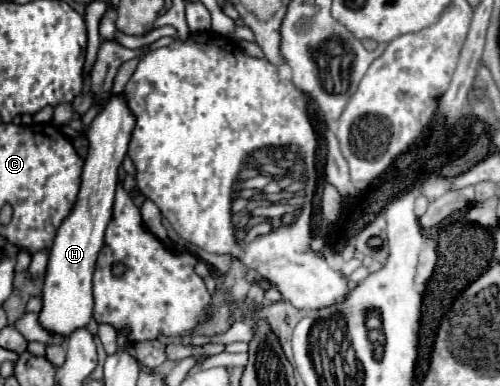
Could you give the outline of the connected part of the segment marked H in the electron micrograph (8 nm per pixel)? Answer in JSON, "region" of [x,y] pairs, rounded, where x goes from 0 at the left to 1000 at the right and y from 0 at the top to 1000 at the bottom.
{"region":[[[246,246],[222,251],[206,288],[186,308],[174,334],[178,360],[178,402],[170,412],[166,453],[162,453],[162,495],[142,557],[126,573],[106,624],[90,733],[86,733],[86,795],[78,806],[78,837],[94,863],[110,863],[118,873],[138,873],[146,858],[174,847],[186,821],[186,749],[182,718],[190,697],[194,661],[206,640],[206,604],[222,567],[222,536],[234,479],[234,438],[254,396],[254,370],[262,339],[270,329],[270,308],[262,288],[254,288],[254,267]]]}

